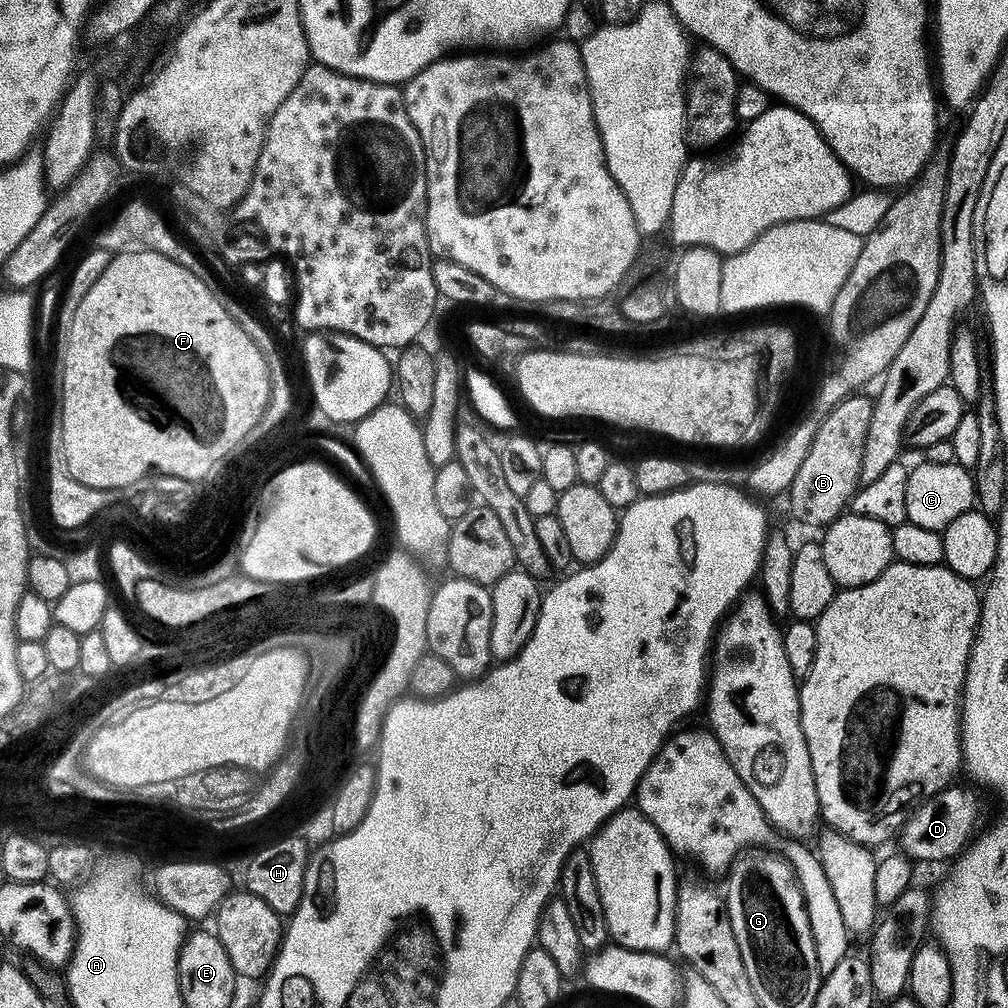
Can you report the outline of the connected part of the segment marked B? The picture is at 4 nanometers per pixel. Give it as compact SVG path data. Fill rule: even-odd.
M853 394L830 409L828 415L819 421L810 454L806 454L786 493L788 508L798 523L820 530L845 515L861 485L862 452L870 430L872 405L873 401L869 397L867 400L864 394Z

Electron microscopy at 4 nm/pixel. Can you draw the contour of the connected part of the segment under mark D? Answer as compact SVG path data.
M949 786L937 796L919 804L912 815L903 821L898 844L905 856L913 861L948 860L952 862L972 843L980 824L980 800L968 788Z

